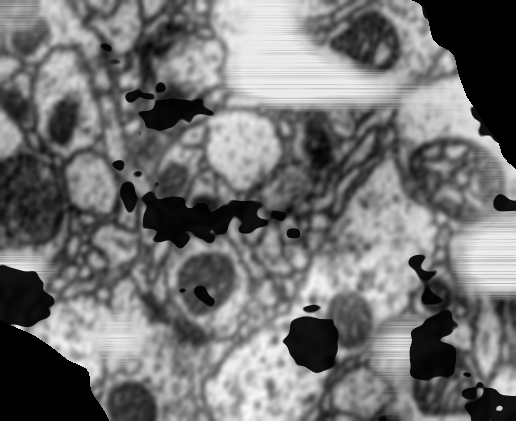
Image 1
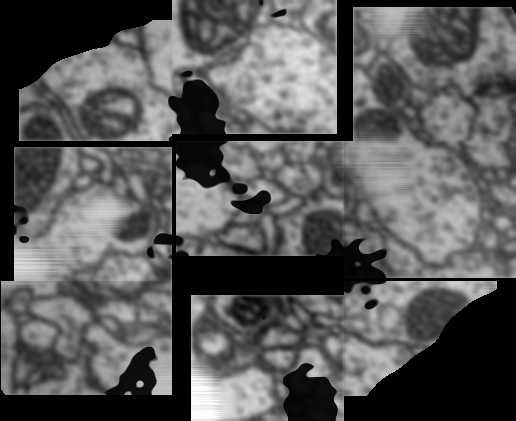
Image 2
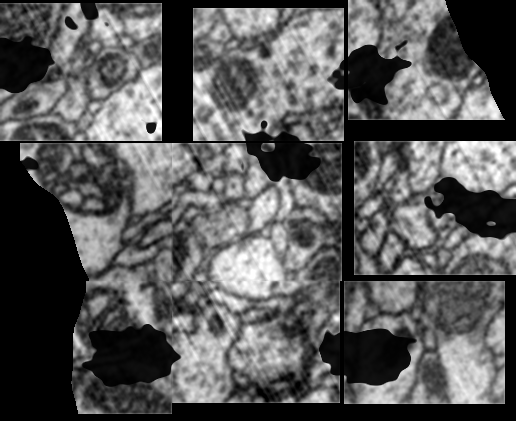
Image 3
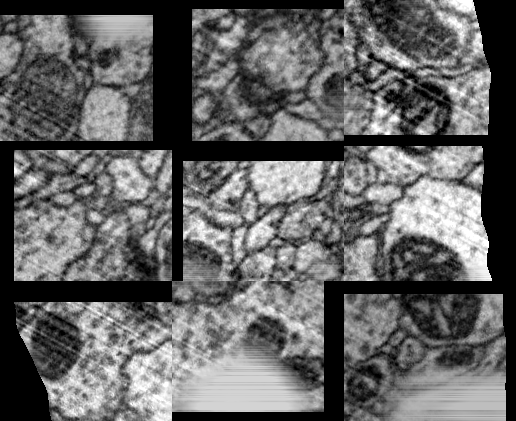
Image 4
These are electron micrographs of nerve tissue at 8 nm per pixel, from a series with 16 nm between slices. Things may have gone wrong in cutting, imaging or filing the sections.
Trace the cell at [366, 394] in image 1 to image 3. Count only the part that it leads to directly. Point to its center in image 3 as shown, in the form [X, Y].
[247, 13]

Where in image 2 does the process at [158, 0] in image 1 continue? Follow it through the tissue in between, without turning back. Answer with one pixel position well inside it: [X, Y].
[41, 282]

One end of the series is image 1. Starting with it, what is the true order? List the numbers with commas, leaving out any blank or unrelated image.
1, 3, 4, 2

